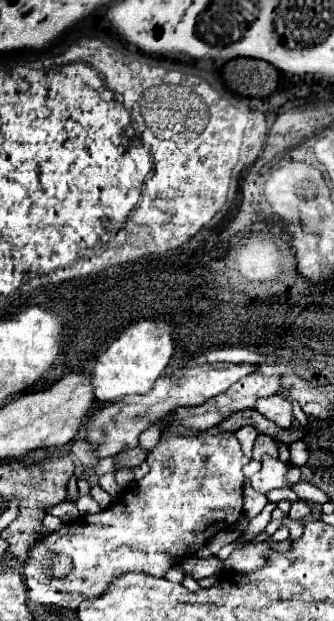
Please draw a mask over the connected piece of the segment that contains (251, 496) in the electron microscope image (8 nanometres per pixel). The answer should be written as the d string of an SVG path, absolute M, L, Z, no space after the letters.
M245 487L243 491L243 497L245 497L245 505L243 505L243 511L247 517L255 517L265 505L267 505L267 497L257 493L255 489L251 487Z

